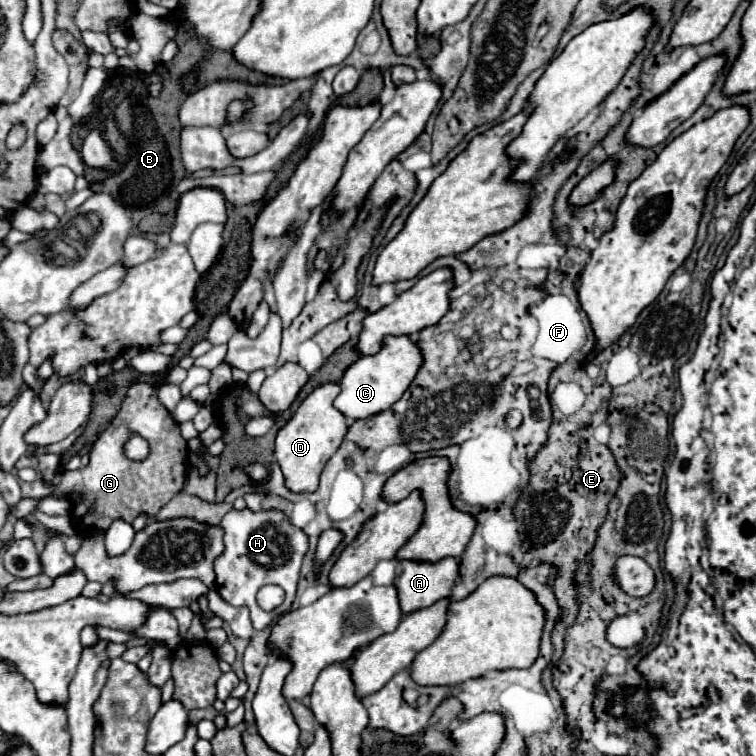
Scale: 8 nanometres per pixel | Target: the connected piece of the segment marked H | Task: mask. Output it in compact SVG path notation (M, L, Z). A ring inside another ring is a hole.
M231 509L221 519L219 527L225 531L225 551L213 561L217 593L233 607L247 607L255 629L271 627L273 621L291 609L295 599L301 561L307 553L307 535L301 529L291 527L281 511L253 513L249 509ZM263 585L279 585L285 591L285 601L273 611L263 611L255 601L255 595Z

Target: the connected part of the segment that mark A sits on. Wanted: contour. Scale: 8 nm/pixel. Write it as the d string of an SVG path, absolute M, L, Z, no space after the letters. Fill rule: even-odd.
M447 557L441 559L437 563L417 563L417 561L397 561L395 563L395 579L393 579L393 587L397 587L397 597L399 597L399 605L401 605L401 613L413 613L425 607L431 607L433 603L437 603L439 599L449 597L451 587L457 579L457 559Z

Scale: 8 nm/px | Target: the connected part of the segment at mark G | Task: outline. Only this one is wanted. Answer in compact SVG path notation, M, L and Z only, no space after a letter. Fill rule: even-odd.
M137 383L129 389L121 411L115 415L115 419L109 423L109 427L99 435L99 439L93 445L91 451L91 461L77 469L77 471L67 471L61 475L61 481L53 489L55 499L67 499L69 495L79 495L79 501L73 503L73 519L75 525L81 531L107 531L109 525L117 519L123 519L125 523L133 523L137 515L145 515L147 519L153 519L163 505L167 505L183 487L185 487L185 475L187 475L187 441L179 433L179 425L175 419L169 415L169 411L157 401L157 387L147 385L147 383ZM125 429L135 429L141 437L145 437L151 445L151 453L145 461L129 461L123 455L123 433Z

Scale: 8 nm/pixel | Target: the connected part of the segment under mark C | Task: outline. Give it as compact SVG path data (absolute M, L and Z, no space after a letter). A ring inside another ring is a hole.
M385 337L381 343L381 351L369 357L359 357L345 369L343 377L339 379L341 391L335 397L333 407L337 407L337 411L341 411L351 421L377 415L389 409L405 393L405 389L415 379L419 367L421 351L413 341L409 341L409 337Z

